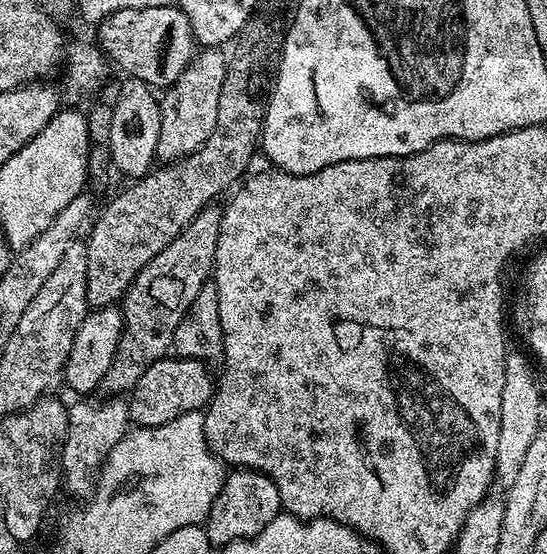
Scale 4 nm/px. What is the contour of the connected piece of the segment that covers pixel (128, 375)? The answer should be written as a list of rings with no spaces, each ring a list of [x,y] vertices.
[[[212,203],[195,214],[192,222],[165,249],[155,254],[143,270],[139,270],[125,292],[119,304],[125,329],[121,331],[121,341],[111,362],[111,370],[103,374],[100,387],[106,397],[117,398],[132,392],[135,382],[143,378],[143,373],[150,366],[170,355],[175,330],[179,330],[183,314],[187,314],[191,302],[195,302],[199,290],[210,283],[213,274],[215,246],[219,246],[221,233],[222,209],[217,207],[216,203]]]

